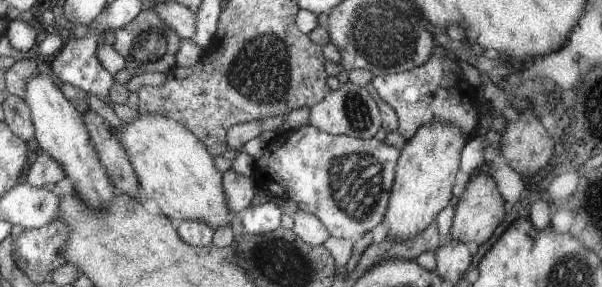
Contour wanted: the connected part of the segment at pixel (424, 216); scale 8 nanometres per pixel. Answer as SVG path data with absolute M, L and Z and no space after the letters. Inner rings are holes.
M435 120L422 125L415 135L408 139L396 167L396 178L390 195L390 203L386 213L387 235L399 239L411 239L417 237L428 225L436 221L436 217L445 209L454 195L454 187L459 178L459 163L461 163L461 151L465 149L470 137L458 126L451 122Z

